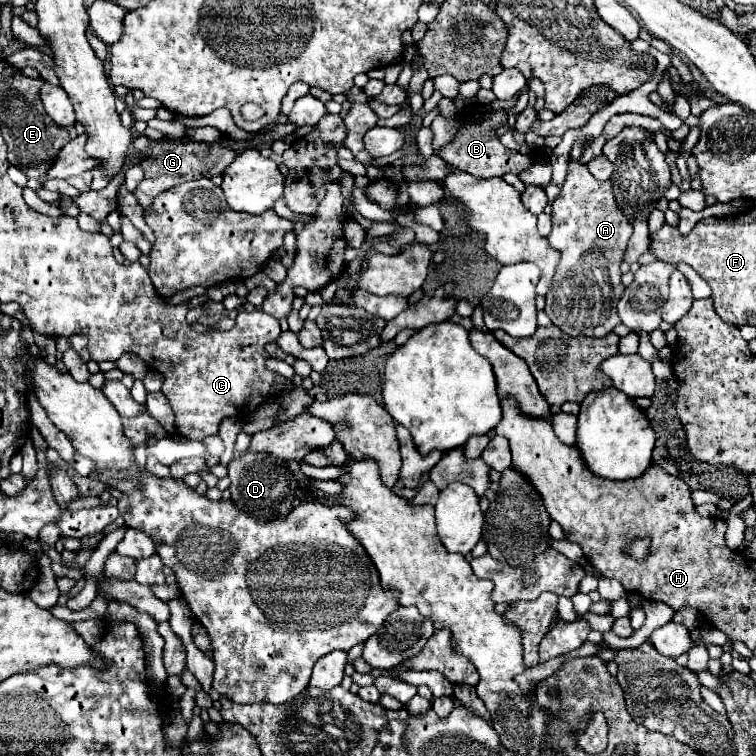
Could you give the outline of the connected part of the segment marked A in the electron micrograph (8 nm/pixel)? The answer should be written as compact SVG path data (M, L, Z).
M571 161L567 179L561 187L559 197L553 203L553 229L547 237L549 245L561 253L561 261L557 265L555 277L549 285L549 291L545 295L545 313L553 321L553 325L561 327L561 331L569 335L587 335L587 337L605 337L609 335L621 321L617 317L617 303L625 291L621 285L621 271L619 265L623 261L627 241L633 233L631 225L627 223L625 215L617 211L615 207L615 195L611 189L611 181L597 181L593 175L589 175L587 167L581 163Z

